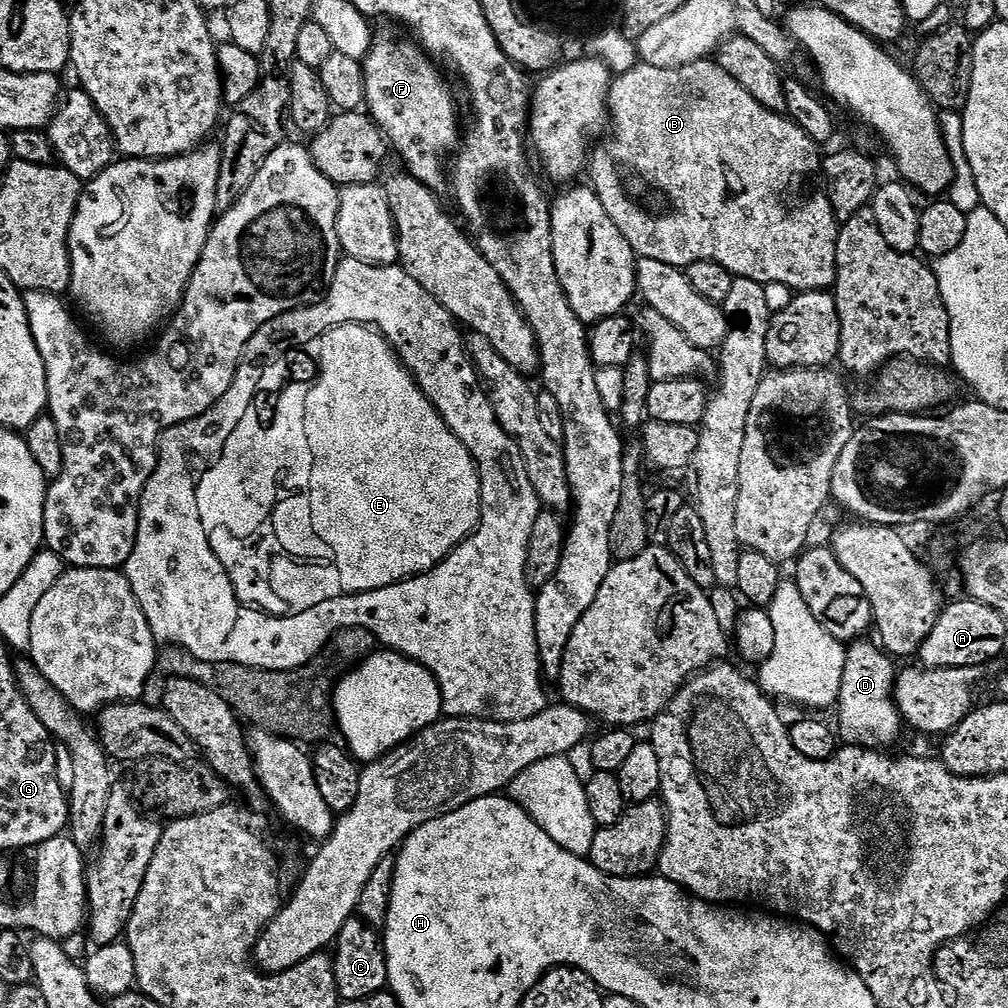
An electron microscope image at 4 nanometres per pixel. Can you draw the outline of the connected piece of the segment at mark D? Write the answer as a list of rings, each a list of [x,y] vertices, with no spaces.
[[[868,639],[853,640],[844,650],[846,666],[842,666],[842,686],[838,701],[838,736],[848,746],[888,750],[891,744],[899,742],[900,731],[906,728],[894,695],[898,664],[875,639]]]

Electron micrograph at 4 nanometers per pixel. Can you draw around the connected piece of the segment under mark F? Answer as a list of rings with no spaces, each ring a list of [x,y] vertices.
[[[384,32],[373,39],[370,50],[368,51],[368,57],[362,61],[364,66],[364,77],[366,78],[366,98],[364,103],[366,105],[366,111],[361,110],[358,112],[340,112],[339,114],[333,115],[332,119],[328,121],[328,124],[321,132],[315,133],[311,137],[312,144],[310,143],[310,151],[312,153],[312,161],[318,166],[318,170],[322,170],[322,174],[326,174],[326,178],[330,178],[333,184],[337,186],[343,186],[345,184],[374,184],[377,183],[381,178],[380,176],[380,167],[384,164],[384,159],[388,156],[388,144],[384,141],[384,134],[388,138],[389,142],[392,143],[392,148],[397,152],[398,155],[404,159],[403,167],[407,169],[411,176],[421,180],[428,188],[431,188],[433,192],[440,194],[449,187],[450,176],[446,171],[446,164],[444,168],[444,159],[449,156],[450,153],[461,143],[462,140],[462,120],[456,117],[456,100],[452,97],[452,92],[450,89],[444,85],[444,76],[439,72],[436,67],[438,67],[437,61],[433,57],[429,56],[419,44],[413,42],[411,39],[408,40],[399,40],[396,36],[391,36],[390,33]]]

